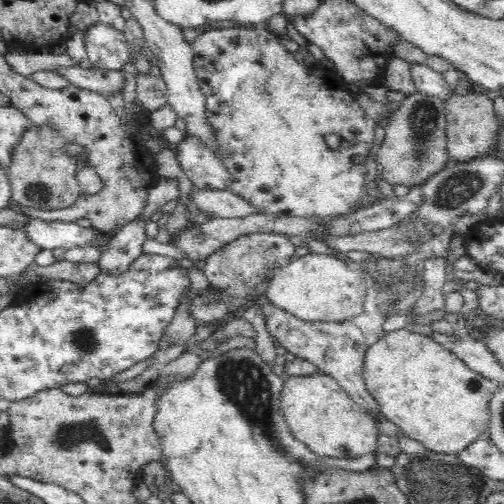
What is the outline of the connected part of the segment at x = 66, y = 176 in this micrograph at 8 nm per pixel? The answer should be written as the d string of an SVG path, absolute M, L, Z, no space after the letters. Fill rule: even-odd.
M32 125L26 129L21 139L14 145L9 164L9 181L11 184L11 199L27 208L36 208L38 210L50 210L57 208L68 208L72 206L82 194L76 172L80 167L76 155L70 156L66 151L66 144L69 142L56 131L54 125Z

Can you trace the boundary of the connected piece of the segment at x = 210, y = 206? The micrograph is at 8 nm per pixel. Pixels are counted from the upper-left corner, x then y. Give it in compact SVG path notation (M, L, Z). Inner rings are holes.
M192 186L191 200L202 212L220 218L242 218L255 213L255 208L228 190L210 190Z

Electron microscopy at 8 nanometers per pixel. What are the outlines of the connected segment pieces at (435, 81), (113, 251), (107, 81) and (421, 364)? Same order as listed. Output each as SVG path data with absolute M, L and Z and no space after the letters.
M411 63L411 78L416 88L428 96L436 95L442 100L448 100L457 91L457 87L446 83L444 76L427 64Z
M142 214L134 220L123 224L118 230L118 236L110 238L107 250L101 252L98 267L108 275L122 275L130 266L144 254L142 246L147 240L146 221Z
M78 65L71 67L62 66L56 68L60 75L64 75L68 81L77 87L99 92L106 98L108 96L122 96L124 94L124 86L126 86L126 76L124 69L108 70L101 68L82 68Z
M409 327L388 331L367 348L363 380L387 420L394 422L403 434L421 442L428 450L444 454L458 454L483 437L490 424L489 404L499 389L499 382L468 368L446 346L432 341L429 336L412 332Z

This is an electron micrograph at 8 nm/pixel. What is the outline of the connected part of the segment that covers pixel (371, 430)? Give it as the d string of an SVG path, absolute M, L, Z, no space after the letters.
M325 373L290 375L281 392L281 407L294 438L320 456L358 458L376 451L380 435L376 421Z

